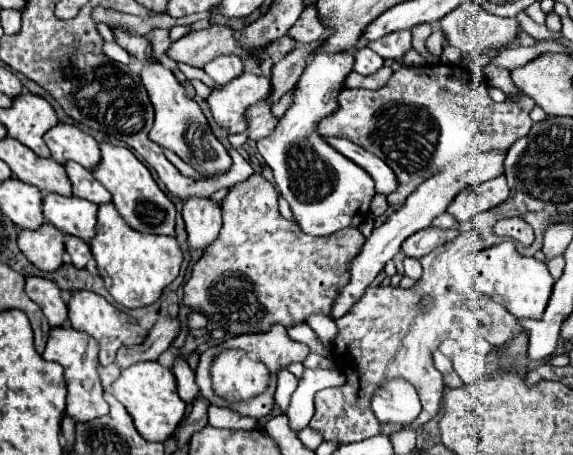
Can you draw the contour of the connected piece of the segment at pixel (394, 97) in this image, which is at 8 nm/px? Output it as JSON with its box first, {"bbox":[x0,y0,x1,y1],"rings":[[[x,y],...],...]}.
{"bbox":[318,65,536,205],"rings":[[[420,65],[420,67],[402,67],[392,73],[390,81],[380,89],[342,89],[338,93],[338,109],[318,121],[318,133],[322,137],[346,137],[352,143],[358,143],[366,151],[378,155],[398,177],[398,187],[390,195],[386,195],[390,205],[402,205],[406,197],[428,177],[436,175],[460,155],[468,155],[472,151],[500,151],[506,153],[512,143],[524,137],[530,127],[530,109],[536,103],[526,95],[514,95],[512,101],[506,99],[496,103],[488,95],[488,85],[482,75],[472,73],[460,65]]]}

